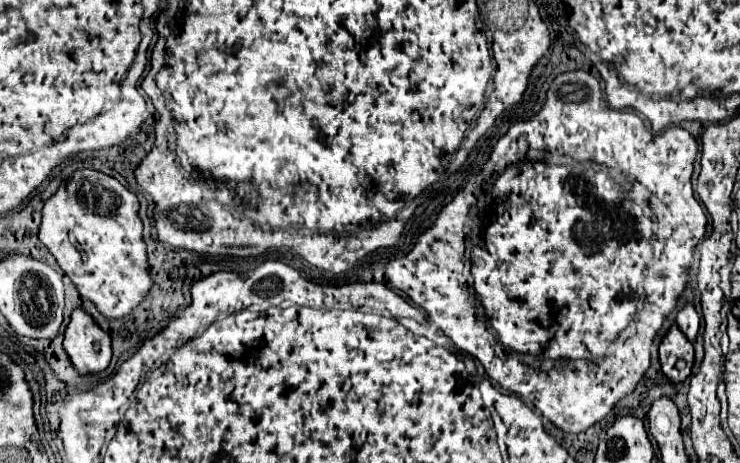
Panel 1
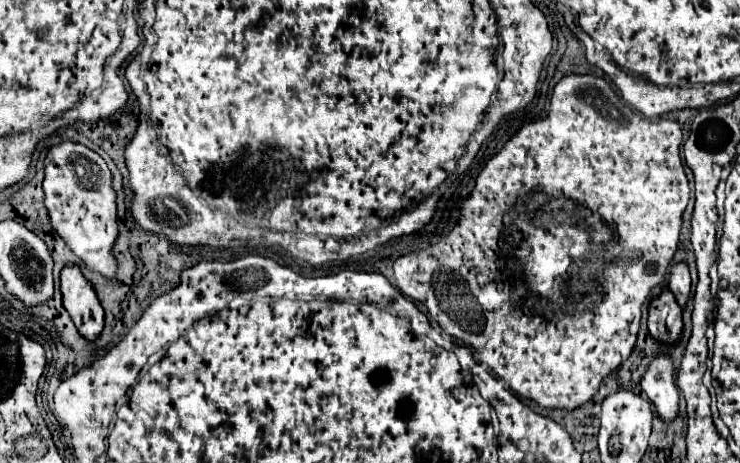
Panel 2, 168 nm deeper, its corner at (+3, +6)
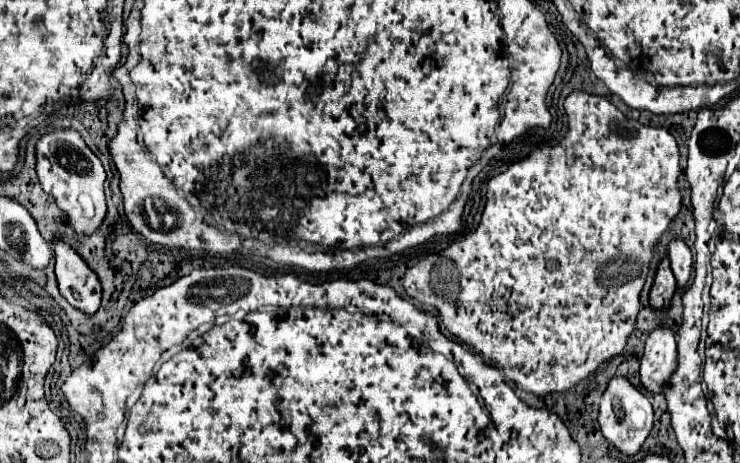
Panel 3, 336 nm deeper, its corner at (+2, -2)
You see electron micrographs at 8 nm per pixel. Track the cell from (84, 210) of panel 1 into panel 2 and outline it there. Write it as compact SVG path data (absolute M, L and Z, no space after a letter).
M63 141L49 149L45 157L45 207L49 209L53 229L67 241L71 251L87 265L87 269L105 275L107 279L115 277L117 261L113 257L113 245L117 241L117 205L115 205L115 191L111 185L111 171L101 155L91 151L89 147L73 141Z

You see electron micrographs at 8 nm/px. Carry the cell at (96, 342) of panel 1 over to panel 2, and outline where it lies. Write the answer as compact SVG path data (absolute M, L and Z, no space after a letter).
M79 265L61 269L61 295L79 333L89 341L95 341L103 331L103 307Z

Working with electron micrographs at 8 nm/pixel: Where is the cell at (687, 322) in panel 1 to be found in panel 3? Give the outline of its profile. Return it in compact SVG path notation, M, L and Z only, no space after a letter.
M676 239L670 243L670 267L672 267L672 273L678 281L678 287L686 287L688 279L690 279L690 273L692 273L692 253L690 249L686 247L684 241Z

